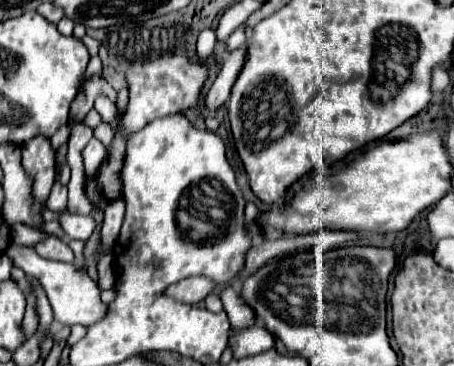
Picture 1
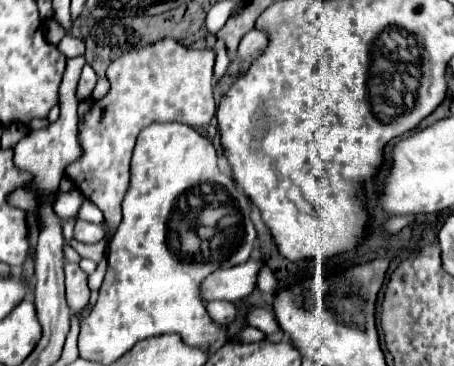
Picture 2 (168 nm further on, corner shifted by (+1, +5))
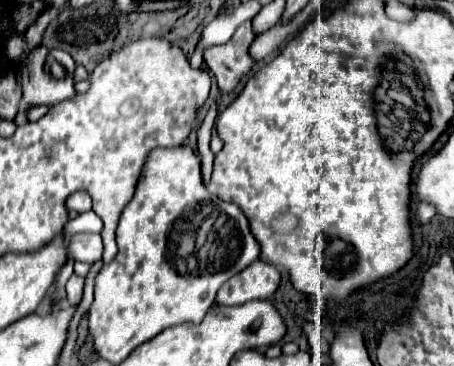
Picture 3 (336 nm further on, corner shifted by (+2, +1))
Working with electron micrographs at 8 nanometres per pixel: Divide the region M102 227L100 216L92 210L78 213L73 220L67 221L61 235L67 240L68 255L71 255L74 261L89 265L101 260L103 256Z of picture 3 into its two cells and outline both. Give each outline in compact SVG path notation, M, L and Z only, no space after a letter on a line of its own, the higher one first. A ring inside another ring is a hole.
M92 210L78 213L73 220L67 221L62 228L61 235L64 239L69 240L70 237L77 233L101 233L103 227L100 216L97 216Z
M77 233L67 240L68 255L74 258L74 261L80 261L93 265L95 262L101 260L103 256L103 240L101 233Z

